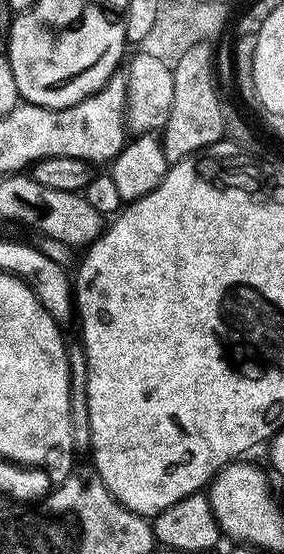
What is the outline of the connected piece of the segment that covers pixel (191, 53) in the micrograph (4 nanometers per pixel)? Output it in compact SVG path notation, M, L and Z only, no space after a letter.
M207 43L185 49L173 63L173 101L167 123L161 128L161 142L168 164L179 163L193 153L208 150L224 138L225 109L215 92L215 75L211 72L211 51Z

